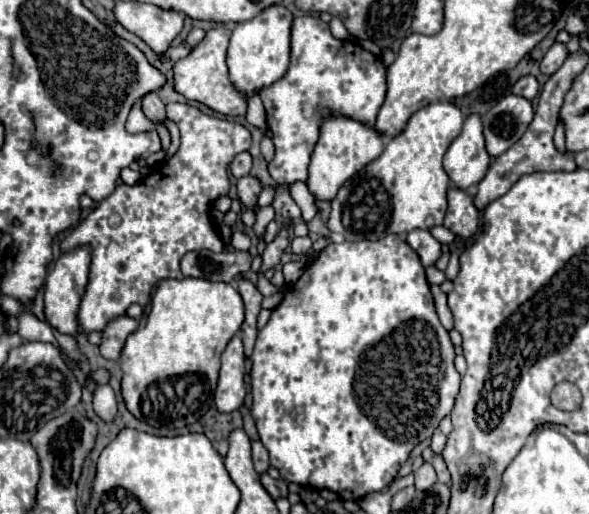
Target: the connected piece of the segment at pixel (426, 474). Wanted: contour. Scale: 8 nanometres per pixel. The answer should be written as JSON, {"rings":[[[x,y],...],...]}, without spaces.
{"rings":[[[423,463],[423,465],[415,471],[415,489],[417,489],[417,491],[429,489],[435,481],[437,481],[437,477],[435,477],[433,467],[429,467],[429,463]]]}

